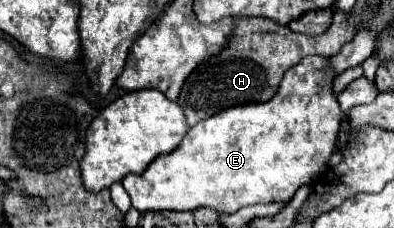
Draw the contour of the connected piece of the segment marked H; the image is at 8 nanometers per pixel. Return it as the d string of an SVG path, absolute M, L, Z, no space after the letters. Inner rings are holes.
M336 16L332 26L320 36L292 32L288 26L280 26L268 18L236 18L228 48L224 48L216 58L200 64L182 86L178 102L184 108L188 124L194 126L196 122L220 112L220 108L270 100L278 90L286 70L312 54L334 56L346 42L356 36L356 32L356 20L346 16Z

